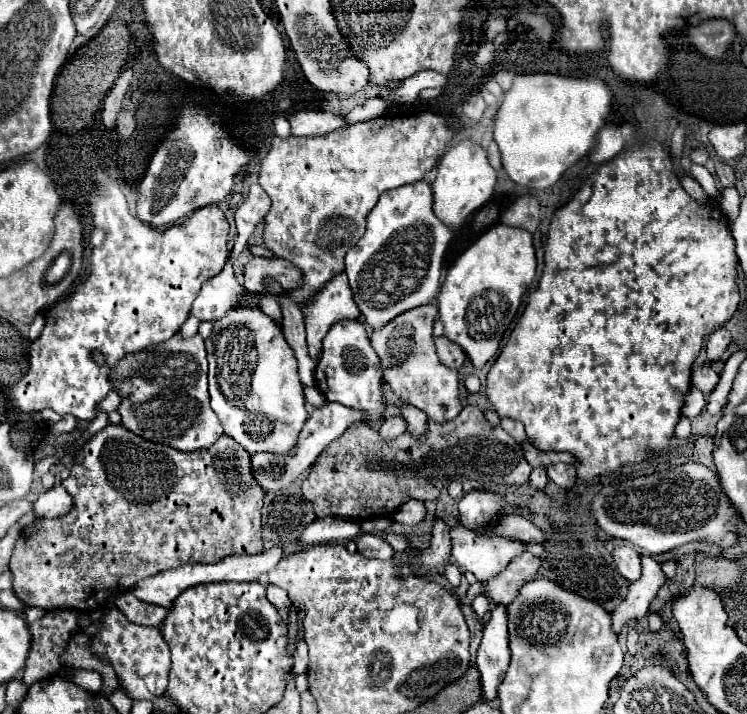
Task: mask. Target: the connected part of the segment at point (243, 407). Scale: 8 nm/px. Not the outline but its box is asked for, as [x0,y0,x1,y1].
[206,308,308,454]

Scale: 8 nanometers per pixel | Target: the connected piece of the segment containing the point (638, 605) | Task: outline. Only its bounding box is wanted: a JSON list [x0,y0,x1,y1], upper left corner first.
[612,556,666,634]

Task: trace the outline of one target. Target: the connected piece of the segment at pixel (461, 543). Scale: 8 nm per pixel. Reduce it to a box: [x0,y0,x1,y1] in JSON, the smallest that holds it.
[450,526,526,580]

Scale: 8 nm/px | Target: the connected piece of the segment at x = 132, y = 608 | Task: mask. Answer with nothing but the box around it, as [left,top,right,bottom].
[114,592,168,628]

